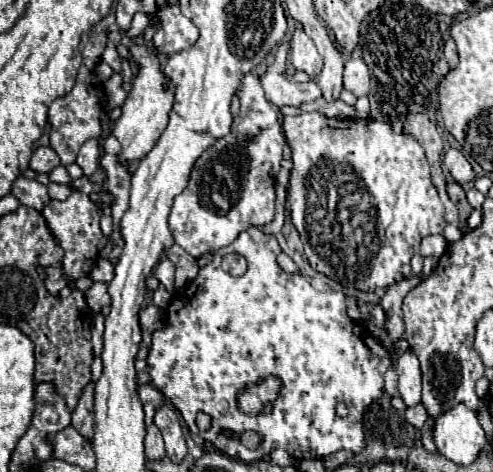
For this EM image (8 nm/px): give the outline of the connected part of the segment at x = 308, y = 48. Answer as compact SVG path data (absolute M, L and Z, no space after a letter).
M296 28L290 40L290 62L294 64L296 70L304 70L306 74L312 74L312 76L318 76L324 64L314 42L300 28Z

